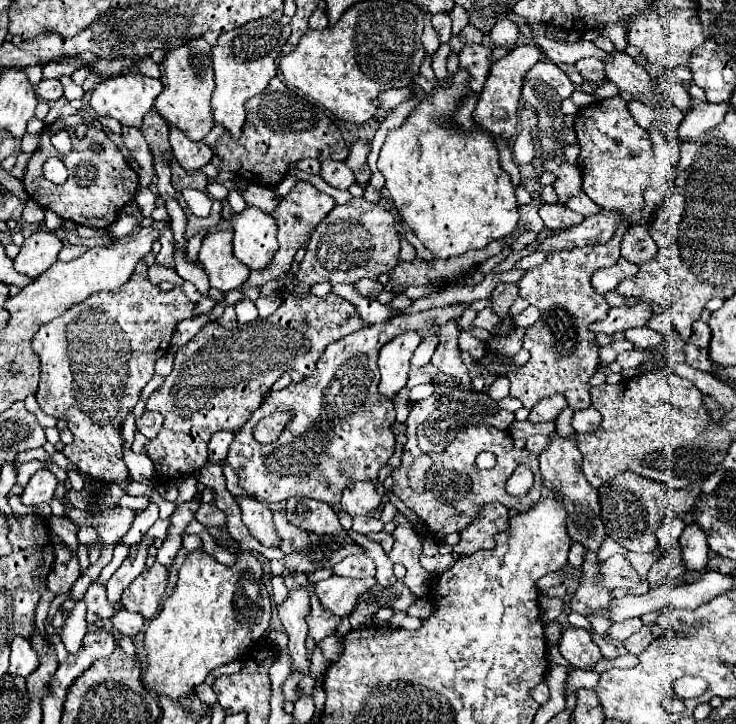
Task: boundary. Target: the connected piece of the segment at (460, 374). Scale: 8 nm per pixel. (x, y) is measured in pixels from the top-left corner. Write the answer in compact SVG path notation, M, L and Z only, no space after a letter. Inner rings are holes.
M449 321L447 325L441 327L439 331L439 345L435 349L435 355L431 359L431 363L445 375L453 375L459 379L463 389L471 389L471 379L467 373L467 367L461 361L461 349L457 345L459 339L459 329L455 321Z

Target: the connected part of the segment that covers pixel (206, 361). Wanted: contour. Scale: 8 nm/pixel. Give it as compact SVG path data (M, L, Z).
M283 291L283 301L277 310L267 318L255 319L249 325L241 325L233 331L227 331L217 321L207 323L189 343L185 343L175 355L175 367L167 375L165 383L149 397L147 407L159 411L165 421L161 431L155 439L147 445L147 455L151 457L157 473L157 481L163 479L177 479L181 475L193 473L207 463L207 443L209 437L217 431L241 431L241 425L249 421L251 413L263 403L265 395L271 391L271 385L283 375L297 371L301 377L309 377L313 369L317 369L317 361L325 347L347 333L359 331L363 327L371 327L367 321L361 319L357 307L331 291L325 299L307 293L305 297L293 295Z

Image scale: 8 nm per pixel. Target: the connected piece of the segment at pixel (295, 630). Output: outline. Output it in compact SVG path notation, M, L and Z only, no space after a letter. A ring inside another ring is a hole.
M311 581L305 585L299 585L297 589L289 589L289 595L283 603L277 605L279 619L289 635L289 645L287 651L293 659L293 671L309 671L309 661L307 661L307 649L305 649L305 639L307 639L307 621L305 615L309 615L309 587L313 587Z

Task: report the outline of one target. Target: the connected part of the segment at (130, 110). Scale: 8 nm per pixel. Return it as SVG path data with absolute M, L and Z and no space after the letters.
M125 73L125 75L117 75L117 77L107 77L103 81L97 83L97 87L91 93L91 107L95 109L97 115L101 117L113 117L117 119L121 125L129 125L129 127L141 127L141 121L145 117L145 113L153 107L157 95L161 93L163 85L159 79L153 77L145 77L141 73Z

